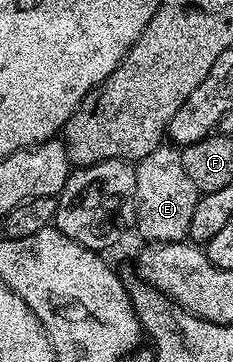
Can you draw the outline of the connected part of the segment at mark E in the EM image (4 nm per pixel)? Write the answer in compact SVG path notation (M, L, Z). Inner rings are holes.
M161 143L150 155L135 162L136 170L136 223L135 232L140 232L148 243L180 243L188 237L190 219L194 219L194 207L202 196L196 184L186 175L186 167L182 163L182 152L175 144Z

